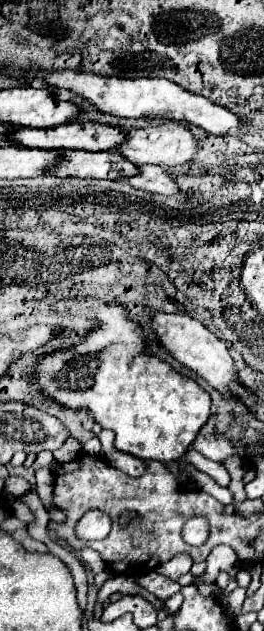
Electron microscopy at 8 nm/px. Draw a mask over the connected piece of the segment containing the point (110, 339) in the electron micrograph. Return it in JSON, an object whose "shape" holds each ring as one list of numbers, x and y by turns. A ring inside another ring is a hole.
{"shape":[[61,300,57,302,61,314,87,314,97,316,99,326,89,332,83,344,69,352,57,352,47,356,39,362,39,370,33,376,41,388,61,402,67,408,83,408,93,414,93,418,103,426,115,432,115,448,127,452,141,460,157,460,157,462,171,462,181,460,197,438,201,426,209,420,211,412,211,398,209,394,199,388,199,384,191,378,181,376,179,372,171,370,171,366,155,356,143,354,143,340,141,328,127,320,125,310,119,304,101,304,101,300]]}

